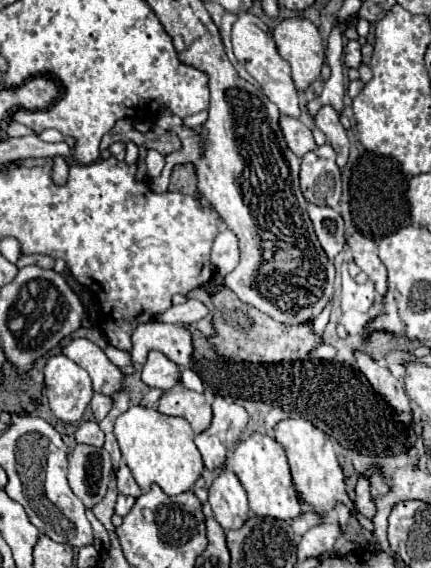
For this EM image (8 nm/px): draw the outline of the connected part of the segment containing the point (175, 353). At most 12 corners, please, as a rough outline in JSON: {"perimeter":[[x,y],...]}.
{"perimeter":[[140,323],[132,331],[132,361],[162,351],[190,365],[192,339],[182,325]]}

